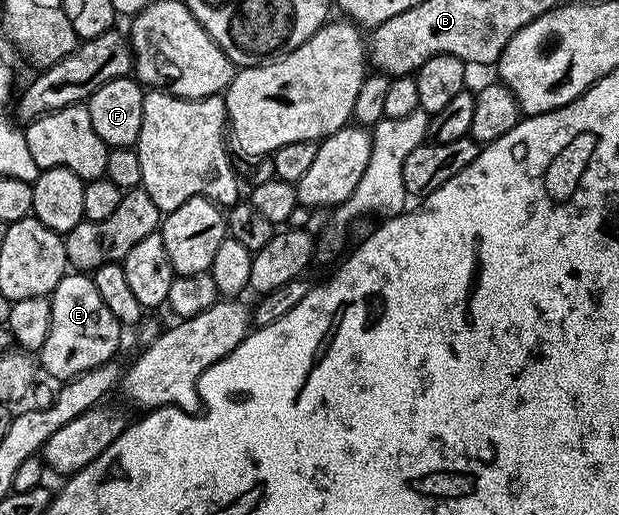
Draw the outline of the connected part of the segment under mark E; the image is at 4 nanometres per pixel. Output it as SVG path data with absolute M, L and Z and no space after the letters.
M68 272L49 295L51 300L51 323L49 336L41 351L41 366L58 380L75 378L81 372L97 368L116 357L115 349L119 346L119 322L105 308L101 292L97 292L94 277L87 272Z

